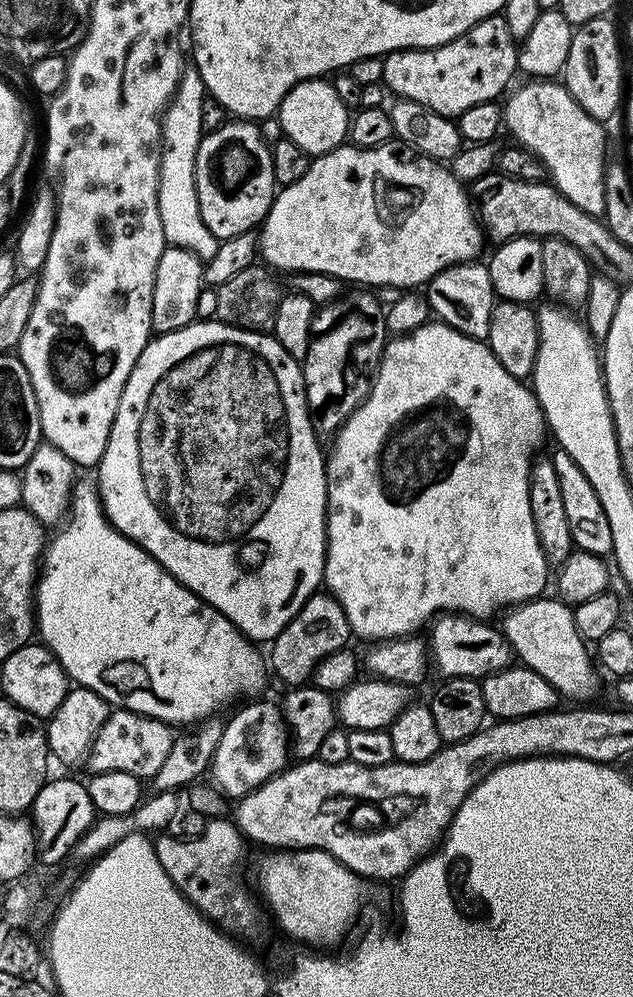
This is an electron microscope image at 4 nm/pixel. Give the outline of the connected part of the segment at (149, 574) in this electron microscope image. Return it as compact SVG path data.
M88 480L75 481L70 515L63 521L60 530L53 540L51 537L47 541L42 557L42 567L39 569L34 589L34 624L38 629L39 643L47 646L56 655L62 670L73 685L94 690L94 694L98 694L109 706L126 712L137 712L143 716L153 716L169 726L193 726L201 720L215 717L219 713L216 711L223 704L230 703L236 696L248 696L263 686L266 660L265 657L264 660L260 657L260 652L256 649L259 647L242 635L234 622L230 622L230 618L226 618L214 606L210 606L205 600L195 596L189 588L179 584L152 555L119 532L104 515L104 506L100 503L100 489L93 481L92 484Z

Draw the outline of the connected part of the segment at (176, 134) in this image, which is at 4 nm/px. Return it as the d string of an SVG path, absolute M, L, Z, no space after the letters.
M195 66L185 67L180 75L180 85L172 103L162 113L162 131L164 133L164 153L160 156L160 177L158 178L158 210L162 214L162 230L169 245L185 248L198 254L203 261L208 261L218 250L220 241L202 222L198 210L198 194L194 182L196 155L200 138L205 131L204 100L206 93L204 83Z

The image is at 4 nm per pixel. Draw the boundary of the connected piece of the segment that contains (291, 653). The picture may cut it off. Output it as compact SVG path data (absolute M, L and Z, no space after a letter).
M317 594L311 596L302 606L302 610L290 621L284 629L276 635L276 639L271 641L272 660L270 656L270 668L276 671L276 676L285 686L307 685L313 679L313 672L324 658L335 651L343 649L352 636L352 627L348 624L346 610L331 594Z

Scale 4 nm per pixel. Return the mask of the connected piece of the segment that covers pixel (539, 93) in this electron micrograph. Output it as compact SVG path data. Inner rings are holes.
M533 79L526 83L503 101L503 127L508 127L519 147L542 161L547 179L561 194L570 198L574 206L586 210L591 216L603 217L605 125L578 106L563 83L551 79Z

